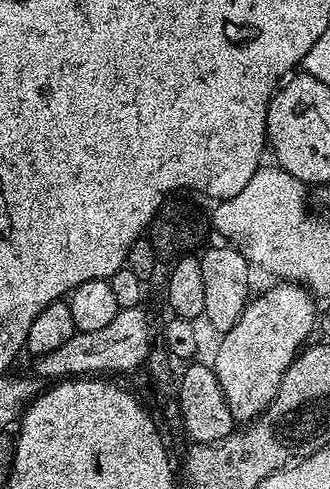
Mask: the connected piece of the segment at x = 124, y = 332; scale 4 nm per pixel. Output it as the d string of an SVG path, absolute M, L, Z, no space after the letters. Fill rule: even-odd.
M142 306L124 307L105 325L93 333L76 331L65 345L53 349L53 353L34 356L33 375L44 381L62 381L68 377L87 377L92 373L111 373L107 371L135 371L146 364L153 350L151 339L151 319L143 312Z

